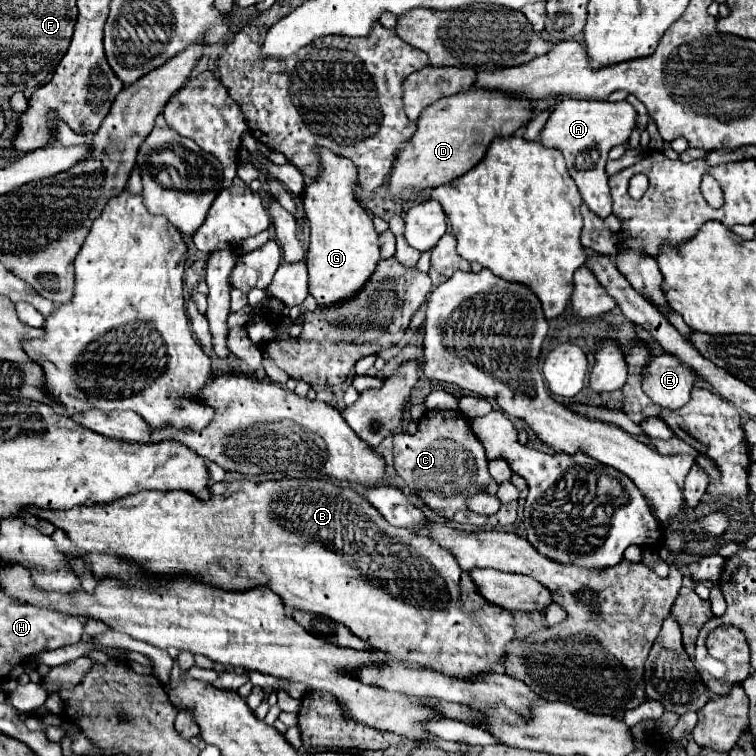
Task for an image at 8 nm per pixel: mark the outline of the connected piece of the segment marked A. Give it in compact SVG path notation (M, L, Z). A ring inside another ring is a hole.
M563 98L555 104L547 124L541 130L541 144L547 148L561 150L569 176L575 180L585 204L601 218L611 214L611 194L605 174L607 154L617 144L627 144L637 114L629 102L607 102L607 100L577 100Z

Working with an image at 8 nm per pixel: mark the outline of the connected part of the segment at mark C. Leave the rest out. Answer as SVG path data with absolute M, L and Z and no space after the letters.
M427 410L419 420L415 434L395 434L393 440L393 466L397 474L405 480L413 494L417 494L437 516L447 518L459 524L473 524L477 528L485 526L509 526L515 522L517 504L505 504L493 516L481 516L469 512L465 498L473 492L479 492L481 486L487 486L487 492L497 492L497 484L487 470L485 448L473 434L471 422L465 416L445 418L439 410Z

